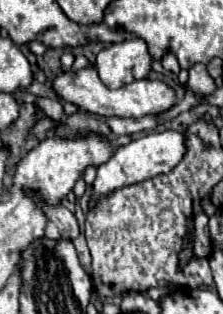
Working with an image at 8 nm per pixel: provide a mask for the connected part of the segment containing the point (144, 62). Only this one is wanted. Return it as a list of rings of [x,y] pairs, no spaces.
[[[125,39],[97,53],[95,67],[107,87],[121,87],[145,79],[151,71],[151,55],[143,39]]]

